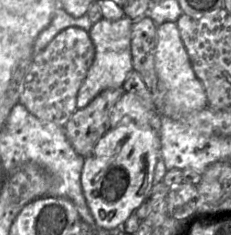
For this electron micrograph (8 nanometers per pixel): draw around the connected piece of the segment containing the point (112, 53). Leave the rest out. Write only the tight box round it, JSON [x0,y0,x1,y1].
[76,16,134,108]

